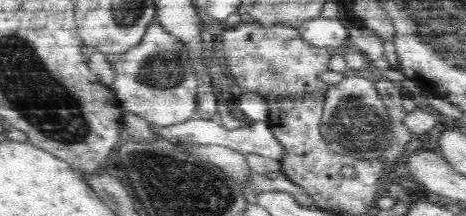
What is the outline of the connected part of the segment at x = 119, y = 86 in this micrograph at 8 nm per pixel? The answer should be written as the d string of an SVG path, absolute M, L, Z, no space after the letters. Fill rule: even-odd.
M159 22L147 26L143 39L125 53L112 57L115 81L111 89L124 111L139 114L155 126L171 126L197 116L199 78L191 63L191 54L179 38L171 37Z

